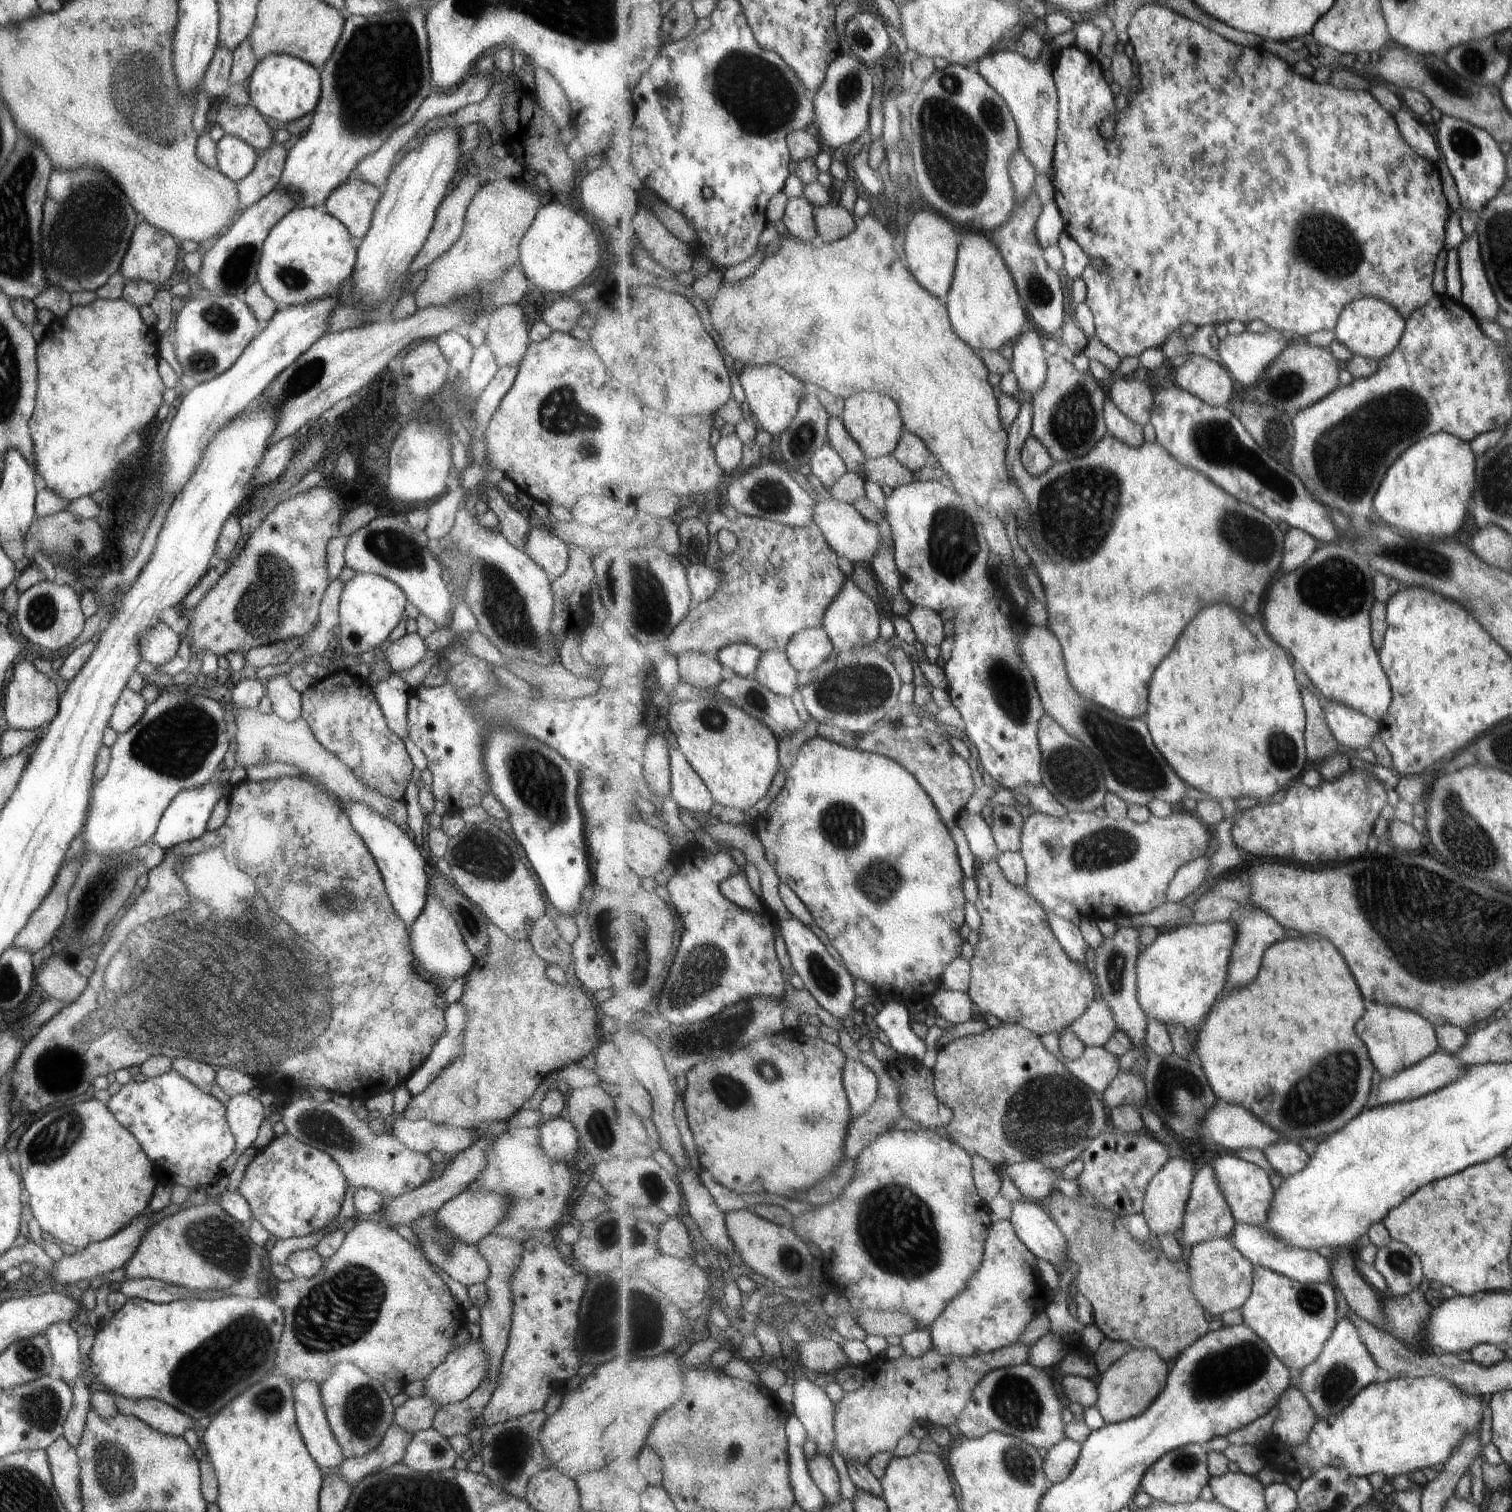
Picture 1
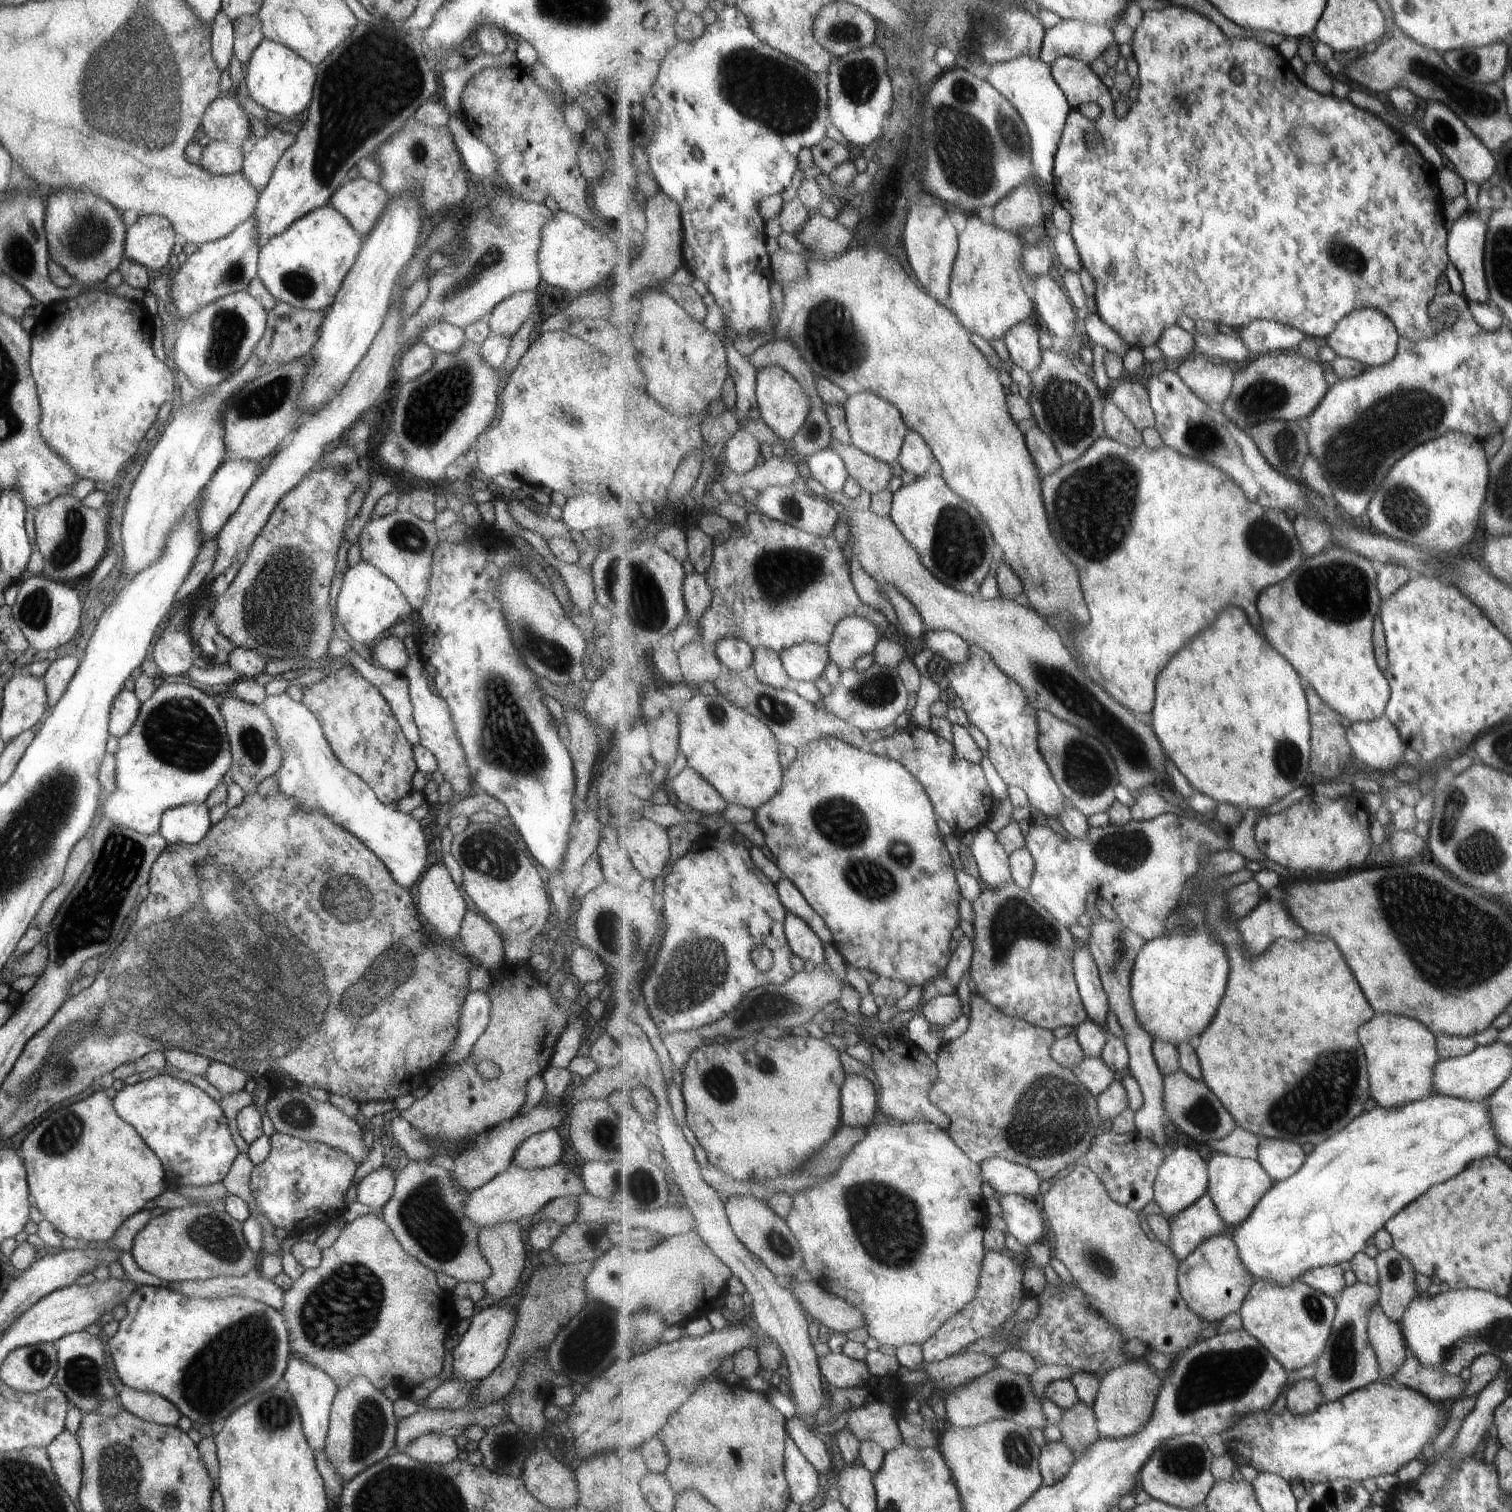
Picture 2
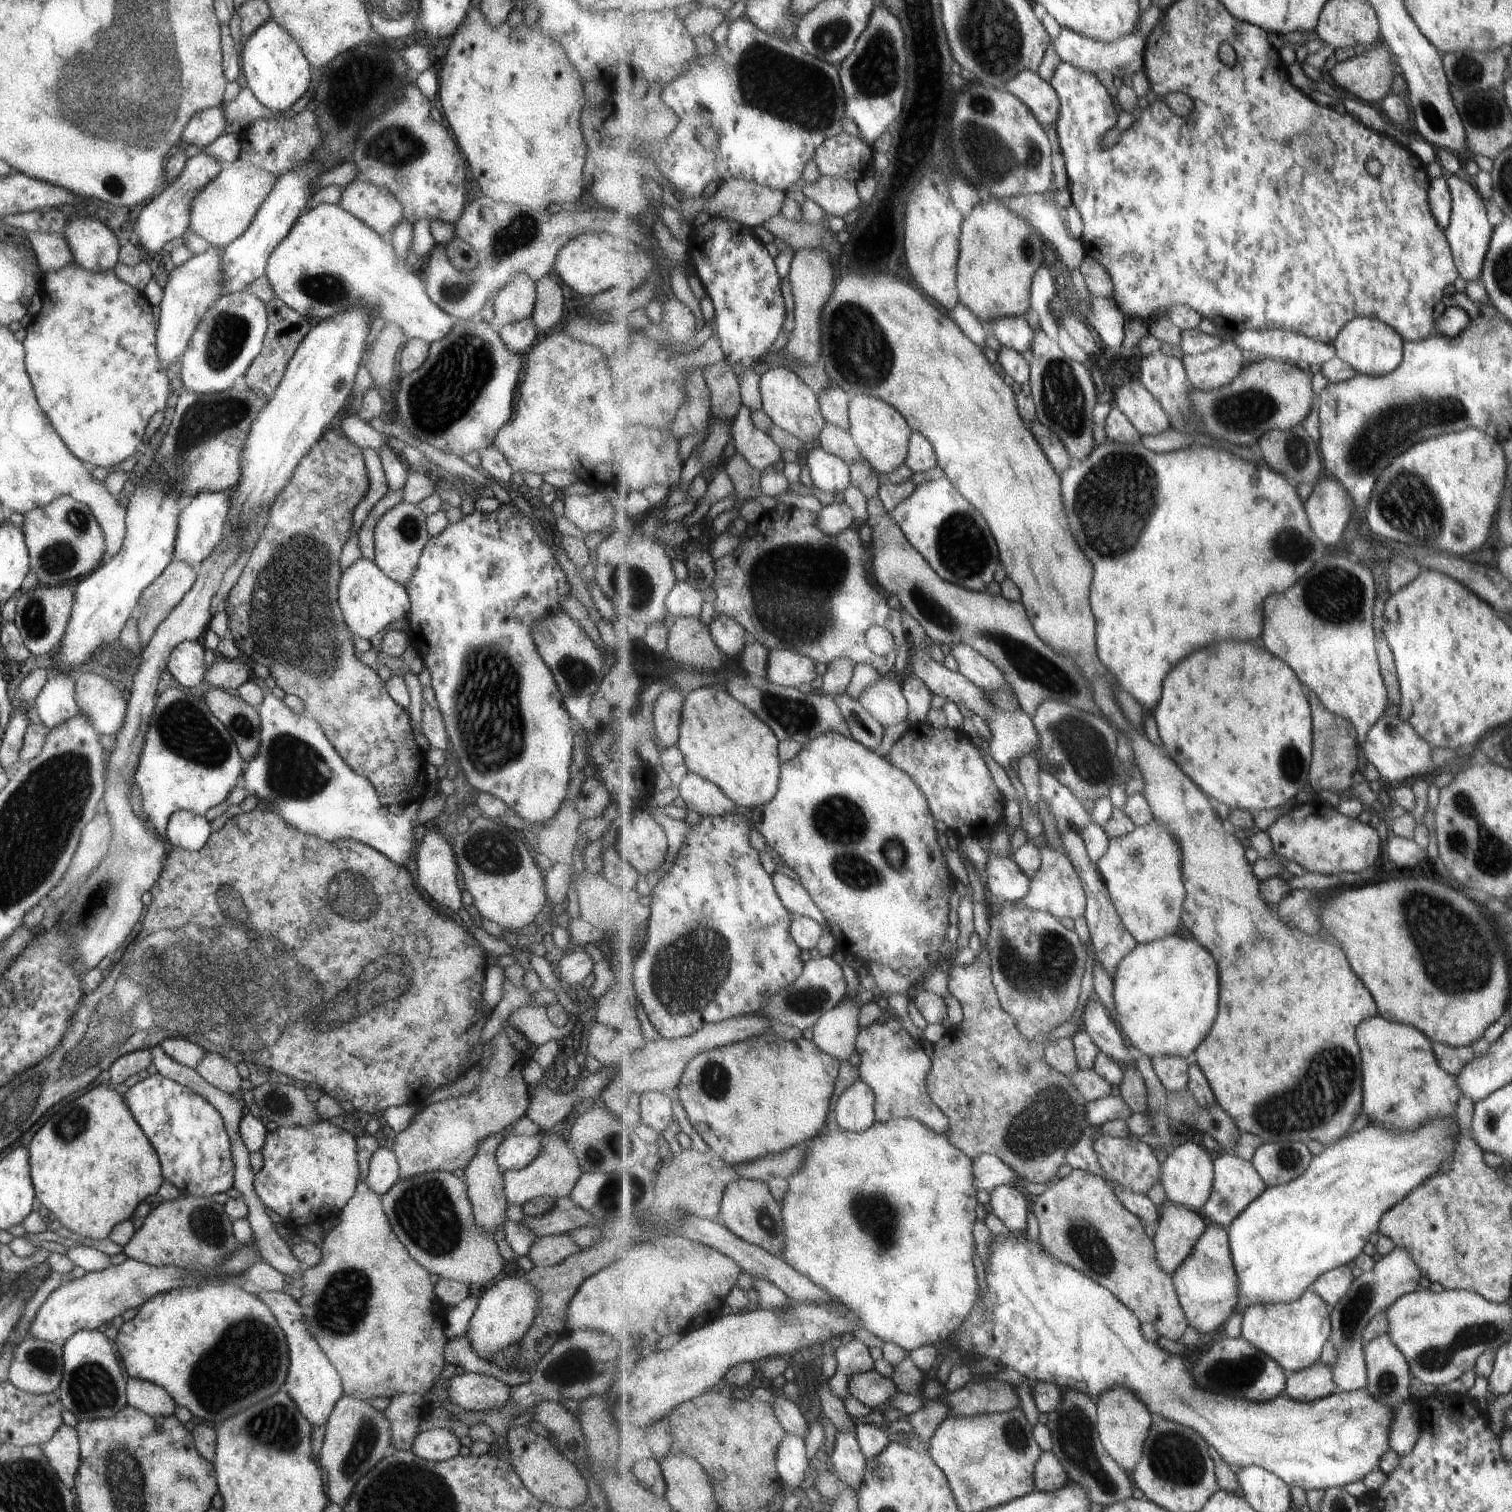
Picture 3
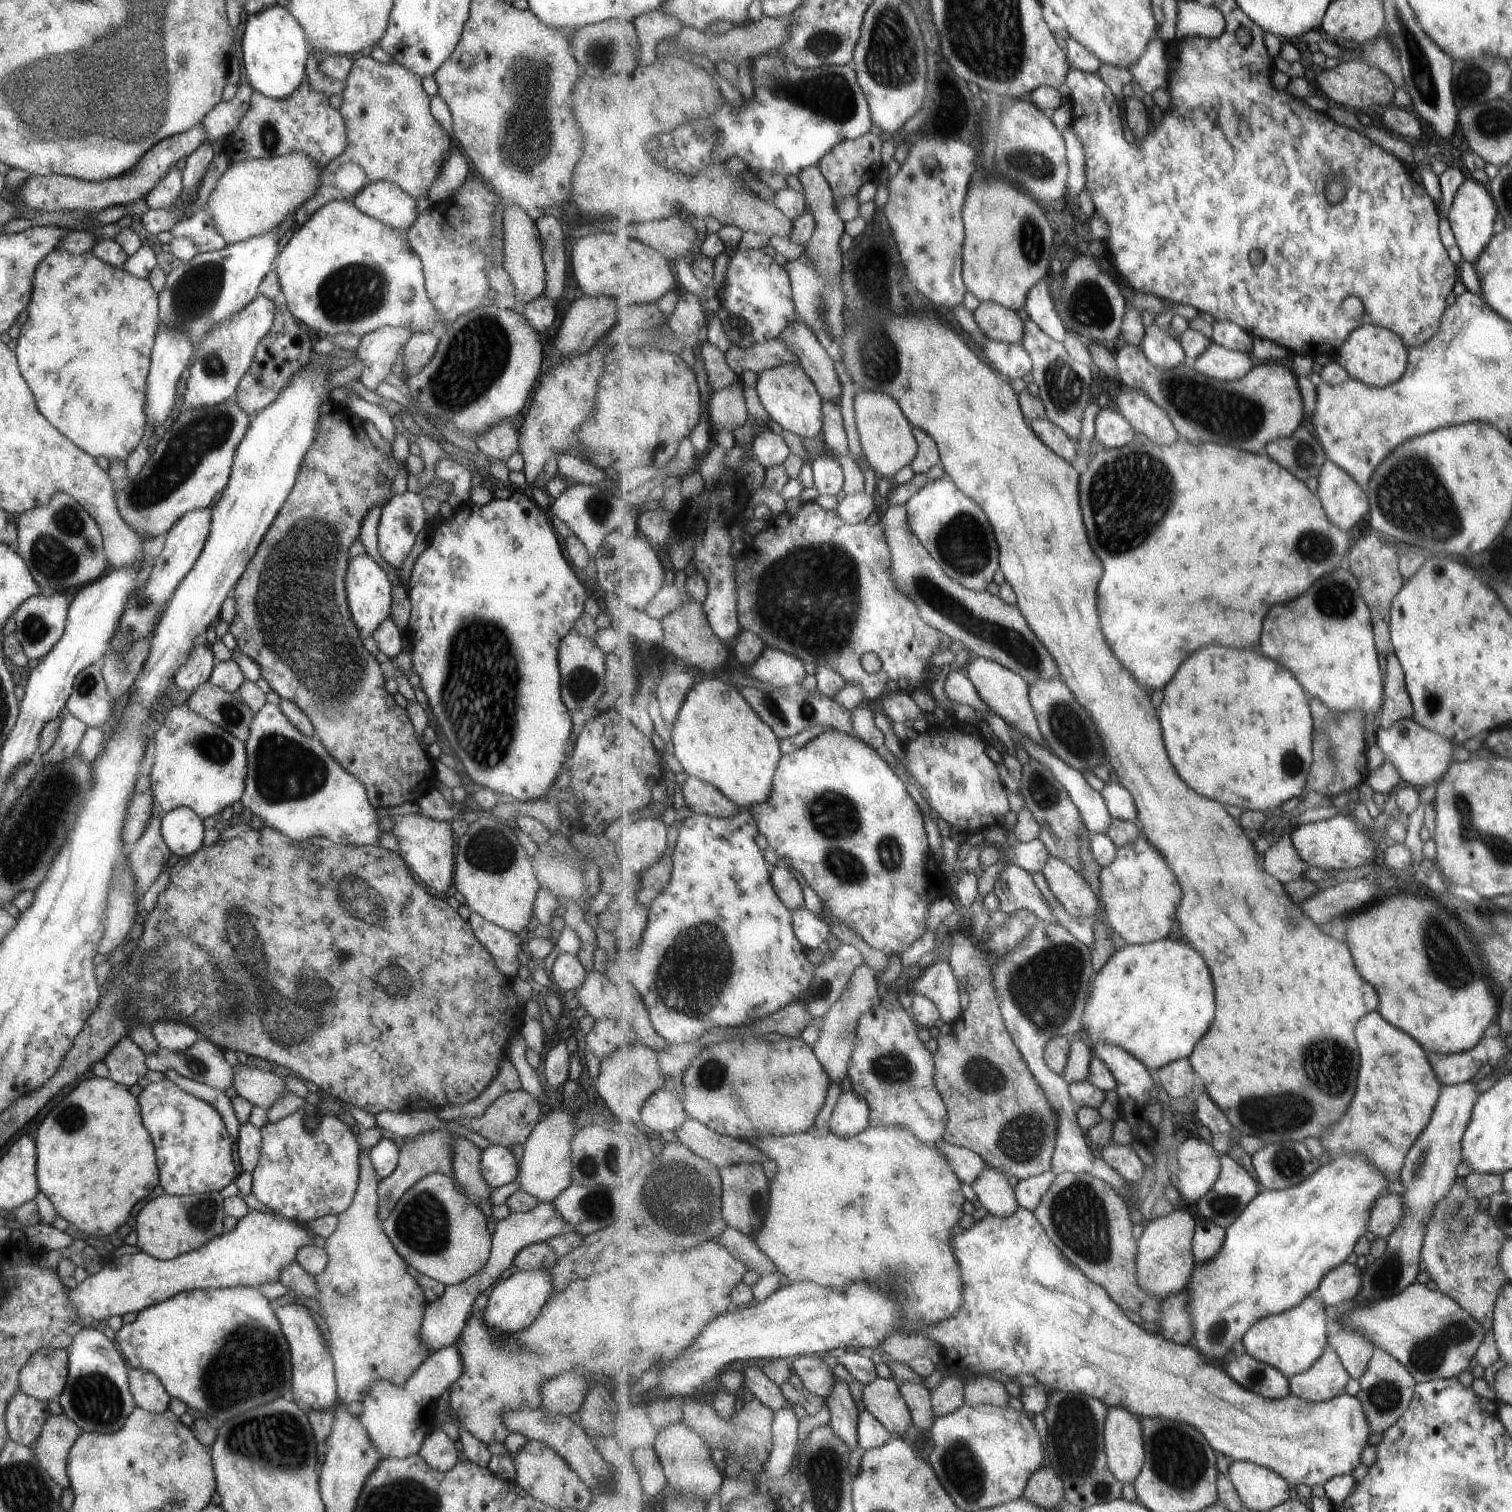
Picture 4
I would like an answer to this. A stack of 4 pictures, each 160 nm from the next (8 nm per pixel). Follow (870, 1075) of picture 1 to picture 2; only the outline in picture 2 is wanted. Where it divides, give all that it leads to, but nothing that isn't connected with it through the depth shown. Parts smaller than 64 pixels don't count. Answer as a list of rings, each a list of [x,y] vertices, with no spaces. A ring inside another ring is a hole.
[[[851,1075],[842,1088],[842,1124],[848,1127],[866,1127],[873,1124],[877,1114],[878,1097],[875,1086],[867,1077]]]

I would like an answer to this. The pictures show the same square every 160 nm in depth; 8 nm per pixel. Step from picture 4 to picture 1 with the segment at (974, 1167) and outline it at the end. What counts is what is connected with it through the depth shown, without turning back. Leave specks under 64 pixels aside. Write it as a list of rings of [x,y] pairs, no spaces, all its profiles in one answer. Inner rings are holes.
[[[1029,1159],[1020,1163],[1004,1164],[998,1168],[1000,1179],[1009,1180],[1020,1192],[1023,1199],[1038,1202],[1047,1198],[1053,1189],[1051,1180],[1061,1176],[1061,1171],[1054,1171],[1040,1160]]]

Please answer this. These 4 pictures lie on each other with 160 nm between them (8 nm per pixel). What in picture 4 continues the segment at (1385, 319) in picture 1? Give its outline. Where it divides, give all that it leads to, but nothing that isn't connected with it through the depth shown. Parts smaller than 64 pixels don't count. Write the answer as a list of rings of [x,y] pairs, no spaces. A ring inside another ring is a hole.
[[[1373,323],[1362,324],[1349,335],[1335,360],[1349,371],[1353,379],[1363,381],[1369,386],[1383,388],[1401,380],[1408,370],[1408,347],[1396,332]]]

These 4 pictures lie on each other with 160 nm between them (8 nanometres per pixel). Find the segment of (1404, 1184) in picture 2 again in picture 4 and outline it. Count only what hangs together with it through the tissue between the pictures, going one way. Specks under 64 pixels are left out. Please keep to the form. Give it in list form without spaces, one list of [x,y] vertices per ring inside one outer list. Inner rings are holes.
[[[1353,1153],[1336,1158],[1335,1160],[1331,1158],[1325,1166],[1319,1167],[1315,1174],[1312,1174],[1307,1180],[1304,1180],[1296,1187],[1288,1188],[1287,1190],[1265,1190],[1263,1193],[1260,1192],[1257,1198],[1249,1204],[1232,1226],[1226,1228],[1226,1239],[1221,1250],[1211,1260],[1197,1263],[1191,1275],[1188,1284],[1188,1296],[1190,1297],[1188,1300],[1188,1312],[1192,1319],[1192,1326],[1194,1327],[1195,1346],[1198,1347],[1200,1353],[1203,1356],[1207,1356],[1207,1358],[1223,1361],[1223,1358],[1227,1356],[1227,1352],[1233,1352],[1233,1346],[1242,1342],[1248,1330],[1257,1322],[1260,1316],[1264,1318],[1273,1314],[1284,1313],[1299,1306],[1305,1299],[1309,1298],[1320,1287],[1329,1271],[1340,1267],[1349,1260],[1349,1256],[1353,1254],[1357,1242],[1367,1234],[1370,1214],[1372,1213],[1375,1201],[1383,1195],[1388,1195],[1386,1192],[1390,1182],[1393,1181],[1385,1178],[1385,1175],[1381,1174],[1376,1165],[1372,1165],[1365,1155]]]

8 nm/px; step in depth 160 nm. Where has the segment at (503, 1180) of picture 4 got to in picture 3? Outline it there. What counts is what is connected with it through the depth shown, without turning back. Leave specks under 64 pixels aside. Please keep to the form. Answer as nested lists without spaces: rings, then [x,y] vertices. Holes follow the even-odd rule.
[[[541,1132],[530,1137],[524,1135],[505,1137],[495,1151],[495,1160],[501,1172],[519,1170],[529,1164],[541,1148],[540,1136]]]

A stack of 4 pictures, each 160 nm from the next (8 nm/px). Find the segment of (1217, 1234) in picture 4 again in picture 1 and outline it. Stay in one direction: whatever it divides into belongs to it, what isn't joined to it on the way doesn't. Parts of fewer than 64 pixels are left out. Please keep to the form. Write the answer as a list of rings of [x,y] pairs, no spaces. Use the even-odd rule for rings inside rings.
[[[1228,1237],[1196,1244],[1187,1259],[1192,1292],[1211,1314],[1221,1317],[1232,1310],[1241,1311],[1253,1292],[1255,1265]]]

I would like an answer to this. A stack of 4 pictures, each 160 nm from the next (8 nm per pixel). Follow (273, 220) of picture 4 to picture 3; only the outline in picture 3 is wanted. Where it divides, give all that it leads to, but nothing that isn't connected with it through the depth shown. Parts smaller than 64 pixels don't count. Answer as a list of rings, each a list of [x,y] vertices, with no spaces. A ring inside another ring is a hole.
[[[239,158],[224,163],[213,182],[207,183],[194,194],[190,202],[187,229],[203,237],[210,245],[224,247],[249,226],[278,176]]]

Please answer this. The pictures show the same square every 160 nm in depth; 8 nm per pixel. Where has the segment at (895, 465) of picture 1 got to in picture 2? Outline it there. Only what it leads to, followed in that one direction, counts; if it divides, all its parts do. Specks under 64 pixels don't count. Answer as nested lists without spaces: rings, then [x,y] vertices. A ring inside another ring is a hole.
[[[832,439],[830,448],[844,458],[850,476],[869,493],[885,490],[889,486],[889,482],[893,480],[894,476],[890,465],[865,454],[855,445],[843,444],[837,439]]]

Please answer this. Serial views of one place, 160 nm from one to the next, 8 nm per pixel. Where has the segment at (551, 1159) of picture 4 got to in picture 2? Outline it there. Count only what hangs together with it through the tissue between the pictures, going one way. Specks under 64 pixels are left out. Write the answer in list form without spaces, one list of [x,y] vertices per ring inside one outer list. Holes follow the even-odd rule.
[[[561,1162],[548,1167],[524,1169],[511,1164],[498,1172],[481,1187],[469,1192],[462,1211],[466,1219],[479,1227],[493,1226],[501,1221],[517,1221],[522,1216],[533,1216],[546,1202],[555,1197],[578,1197],[585,1193],[583,1182]]]

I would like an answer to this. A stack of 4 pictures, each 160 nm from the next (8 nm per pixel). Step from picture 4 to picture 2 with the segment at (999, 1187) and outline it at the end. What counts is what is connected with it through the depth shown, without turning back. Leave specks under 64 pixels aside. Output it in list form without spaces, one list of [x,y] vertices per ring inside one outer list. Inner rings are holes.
[[[1002,1195],[1002,1218],[1010,1233],[1025,1247],[1033,1242],[1046,1243],[1046,1226],[1043,1216],[1032,1199],[1021,1195]]]

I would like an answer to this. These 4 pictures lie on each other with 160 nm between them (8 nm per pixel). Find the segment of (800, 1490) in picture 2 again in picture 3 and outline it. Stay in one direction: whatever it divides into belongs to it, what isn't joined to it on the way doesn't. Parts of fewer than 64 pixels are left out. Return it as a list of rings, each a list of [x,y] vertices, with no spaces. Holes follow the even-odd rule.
[[[786,1430],[786,1435],[780,1442],[776,1456],[776,1467],[780,1472],[780,1478],[786,1484],[800,1490],[805,1484],[807,1470],[813,1468],[811,1465],[814,1463],[807,1460],[807,1450],[805,1450],[803,1439]]]

